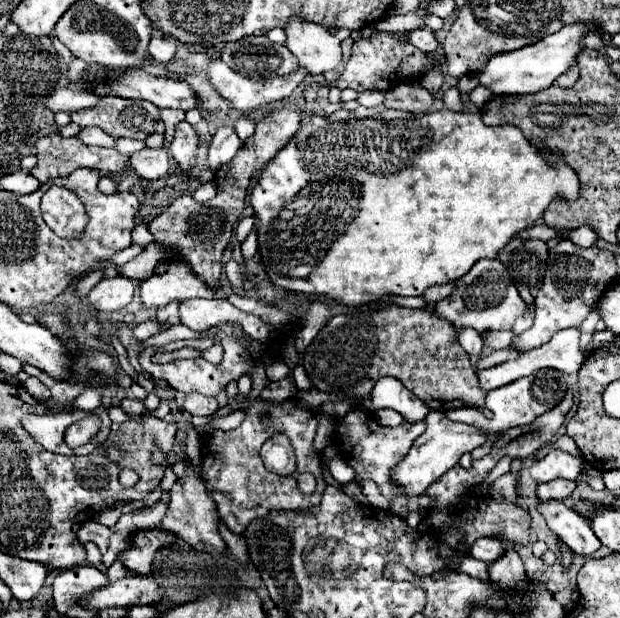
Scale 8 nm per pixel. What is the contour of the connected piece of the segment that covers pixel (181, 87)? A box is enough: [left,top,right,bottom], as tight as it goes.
[111,72,199,108]

